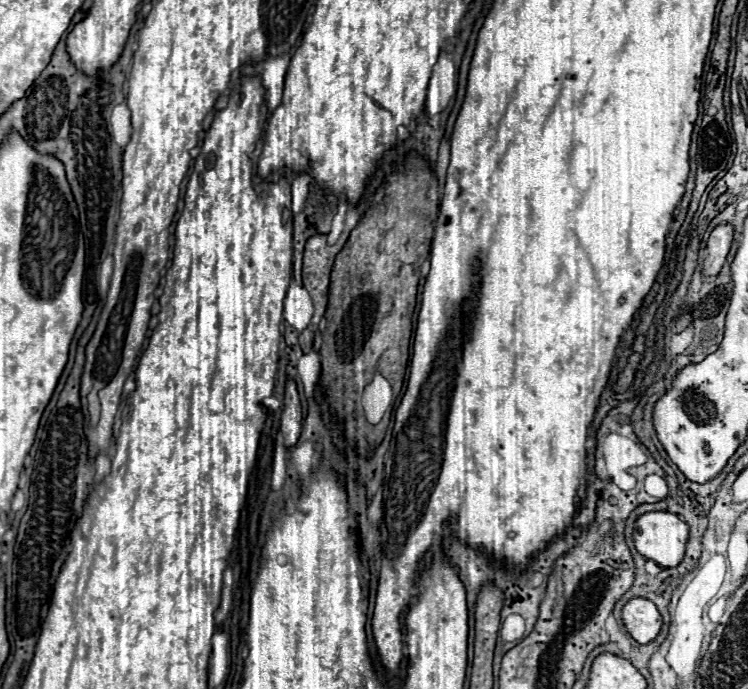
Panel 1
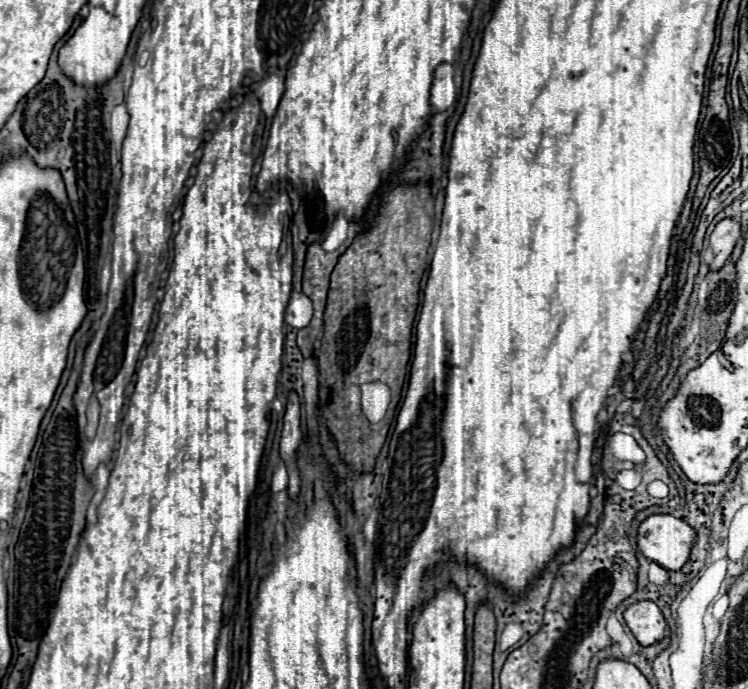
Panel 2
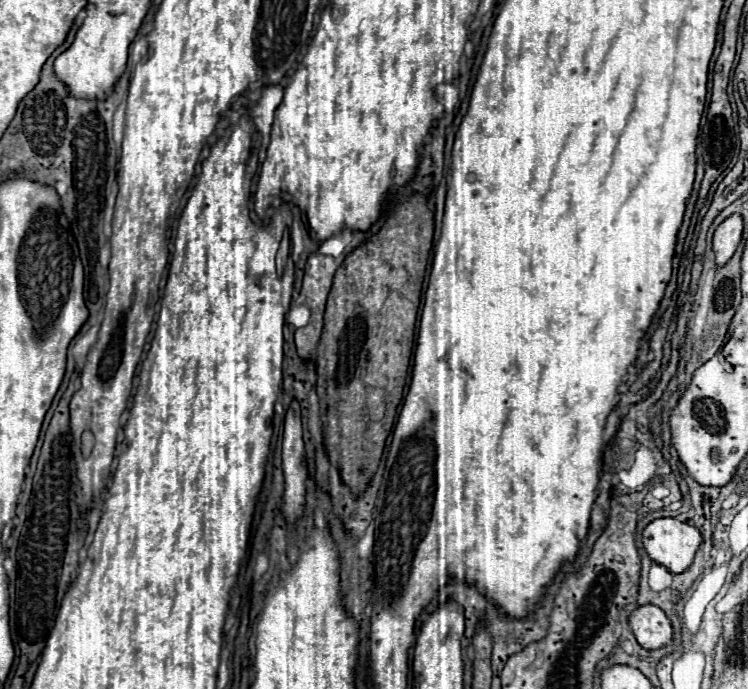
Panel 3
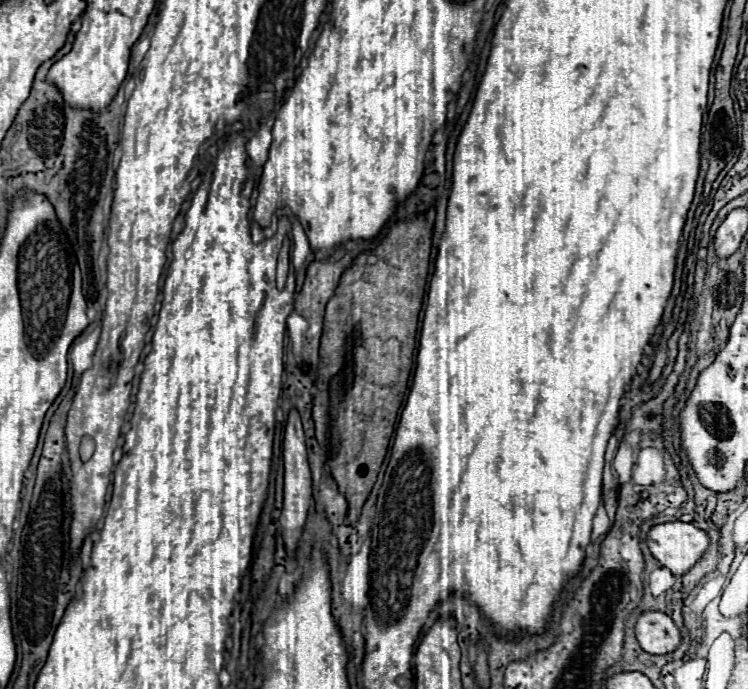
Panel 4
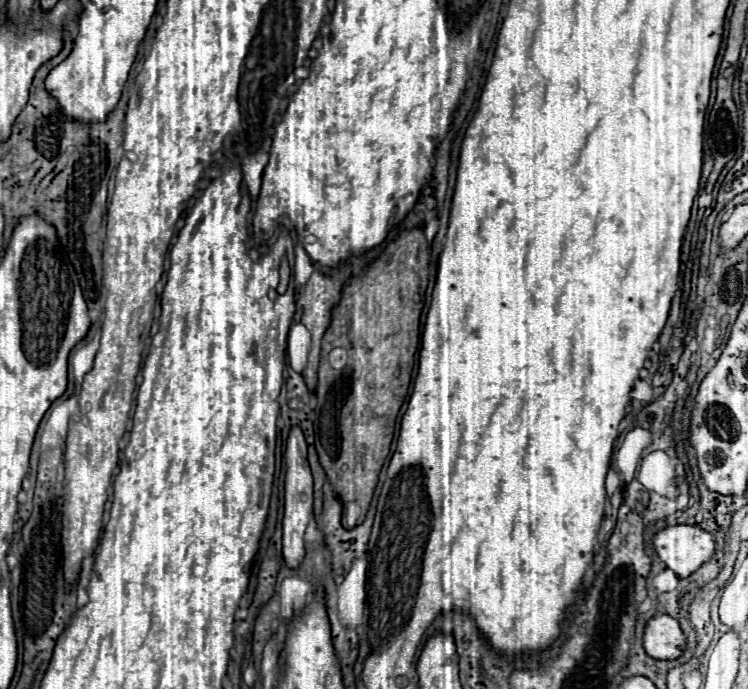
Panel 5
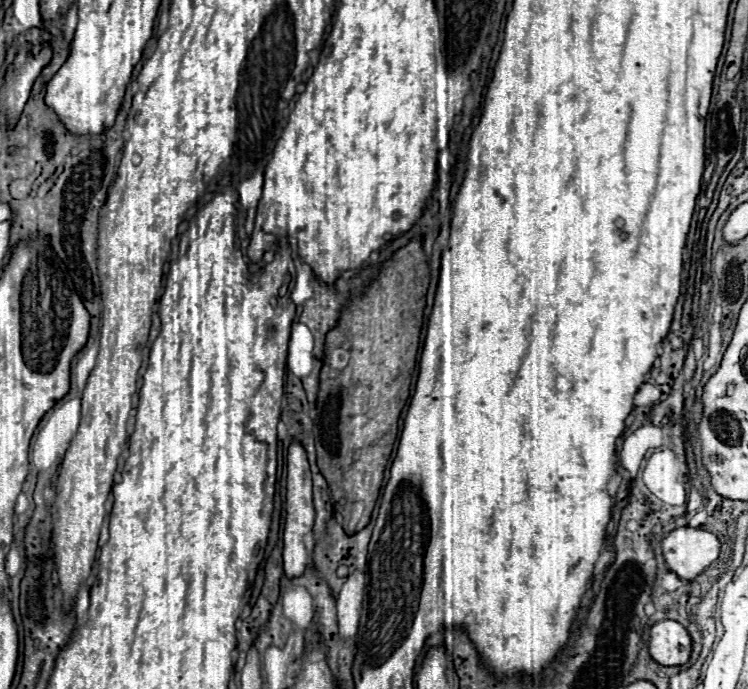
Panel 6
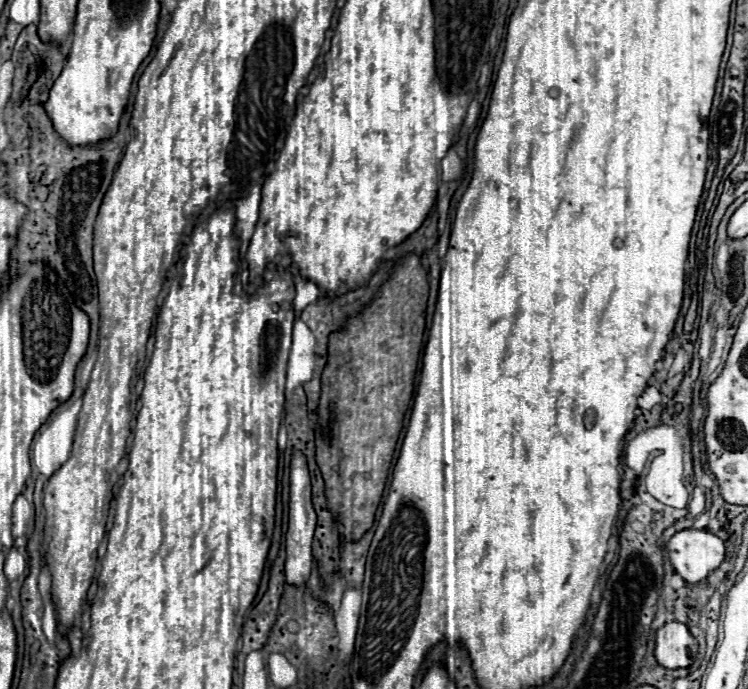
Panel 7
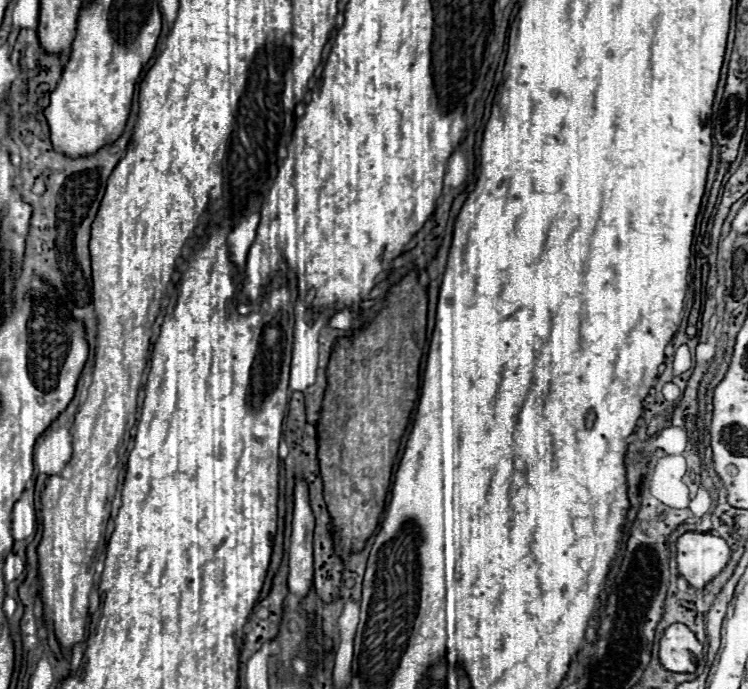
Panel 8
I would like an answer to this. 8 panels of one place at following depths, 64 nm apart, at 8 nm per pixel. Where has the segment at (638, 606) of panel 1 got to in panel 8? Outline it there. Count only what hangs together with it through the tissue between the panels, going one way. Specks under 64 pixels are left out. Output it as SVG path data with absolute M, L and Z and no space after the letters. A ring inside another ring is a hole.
M672 624L666 628L660 640L660 662L670 672L696 672L702 660L702 644L684 624Z

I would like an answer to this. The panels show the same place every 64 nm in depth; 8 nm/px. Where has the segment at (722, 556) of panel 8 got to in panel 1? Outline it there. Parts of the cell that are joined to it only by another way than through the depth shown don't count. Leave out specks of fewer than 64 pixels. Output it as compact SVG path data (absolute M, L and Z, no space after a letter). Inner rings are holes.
M648 512L634 524L636 550L662 568L676 568L684 560L688 534L688 524L670 512Z

